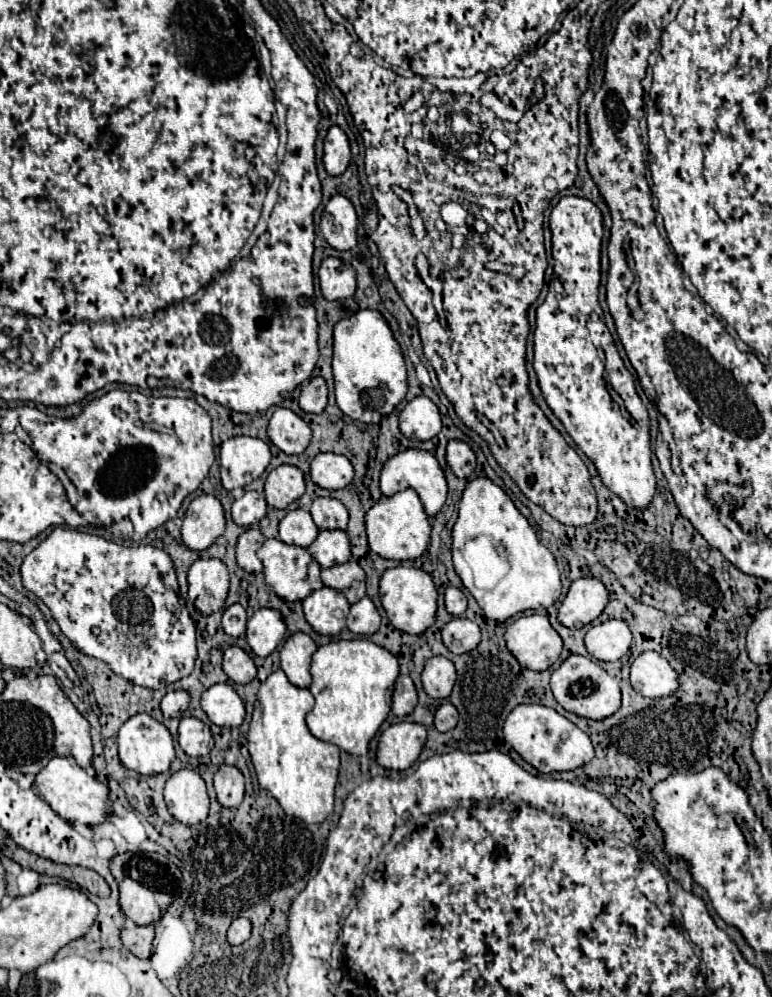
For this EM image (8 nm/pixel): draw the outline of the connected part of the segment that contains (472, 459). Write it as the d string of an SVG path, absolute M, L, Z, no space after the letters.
M450 441L448 443L446 461L458 479L470 477L476 467L476 455L464 441Z

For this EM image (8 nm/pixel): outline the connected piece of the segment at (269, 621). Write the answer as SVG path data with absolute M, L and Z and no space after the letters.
M258 609L248 619L246 641L256 657L268 657L286 635L286 625L276 609Z

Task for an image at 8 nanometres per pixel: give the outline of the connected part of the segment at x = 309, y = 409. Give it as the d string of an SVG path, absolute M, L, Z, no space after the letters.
M322 377L310 379L302 387L298 403L300 403L300 409L304 413L322 413L326 409L326 403L328 403L328 389L326 389L324 379Z

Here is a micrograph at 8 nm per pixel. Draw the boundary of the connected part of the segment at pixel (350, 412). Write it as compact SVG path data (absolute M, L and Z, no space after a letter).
M372 309L358 311L334 325L332 373L340 411L360 423L378 423L382 417L388 417L408 391L402 351L386 319Z

